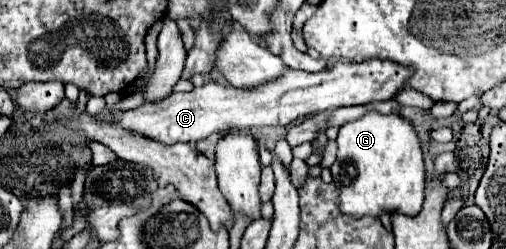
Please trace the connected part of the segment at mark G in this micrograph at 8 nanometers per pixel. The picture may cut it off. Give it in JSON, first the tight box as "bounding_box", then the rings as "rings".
{"bounding_box":[332,112,424,218],"rings":[[[366,112],[362,118],[346,122],[338,132],[338,156],[332,164],[334,184],[340,188],[340,210],[354,218],[396,210],[416,216],[424,202],[424,160],[420,138],[410,120],[400,114]]]}

